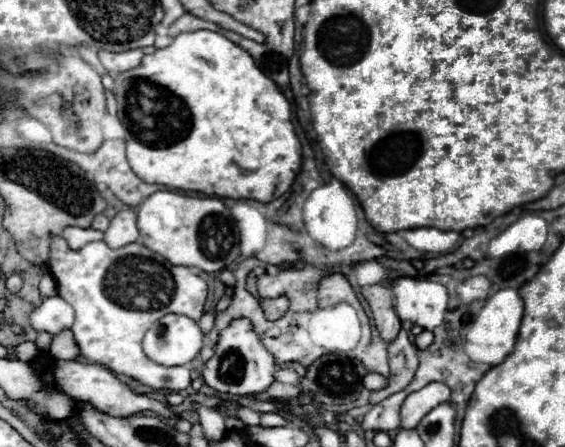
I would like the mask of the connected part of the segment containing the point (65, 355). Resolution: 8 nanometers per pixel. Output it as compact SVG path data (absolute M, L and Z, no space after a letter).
M63 329L53 337L49 351L55 359L61 359L61 361L77 361L77 357L81 355L73 339L73 333L69 329Z

